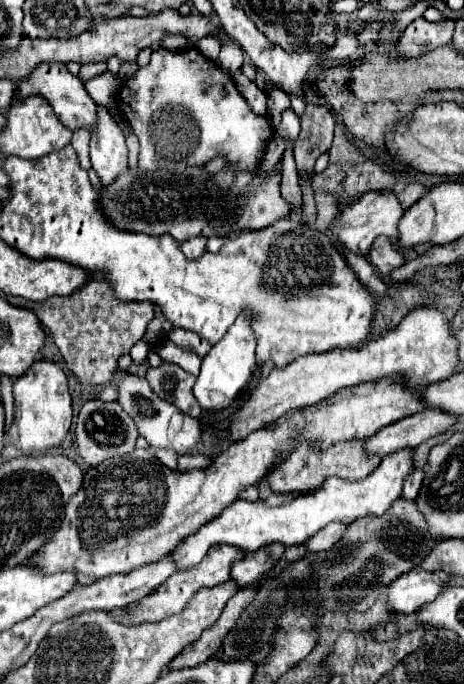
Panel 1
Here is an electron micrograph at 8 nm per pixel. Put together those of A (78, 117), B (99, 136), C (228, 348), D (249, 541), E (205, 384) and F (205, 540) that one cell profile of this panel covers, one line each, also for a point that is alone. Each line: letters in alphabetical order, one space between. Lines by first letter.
A
B
C E
D F

